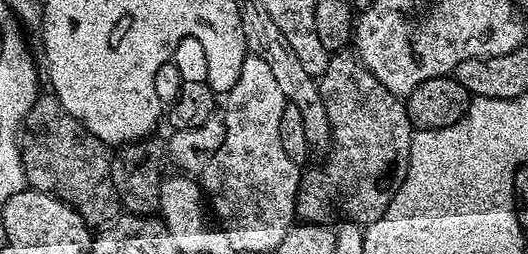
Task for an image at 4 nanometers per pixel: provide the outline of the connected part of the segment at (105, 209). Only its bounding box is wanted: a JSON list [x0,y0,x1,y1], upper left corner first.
[21,93,123,229]

